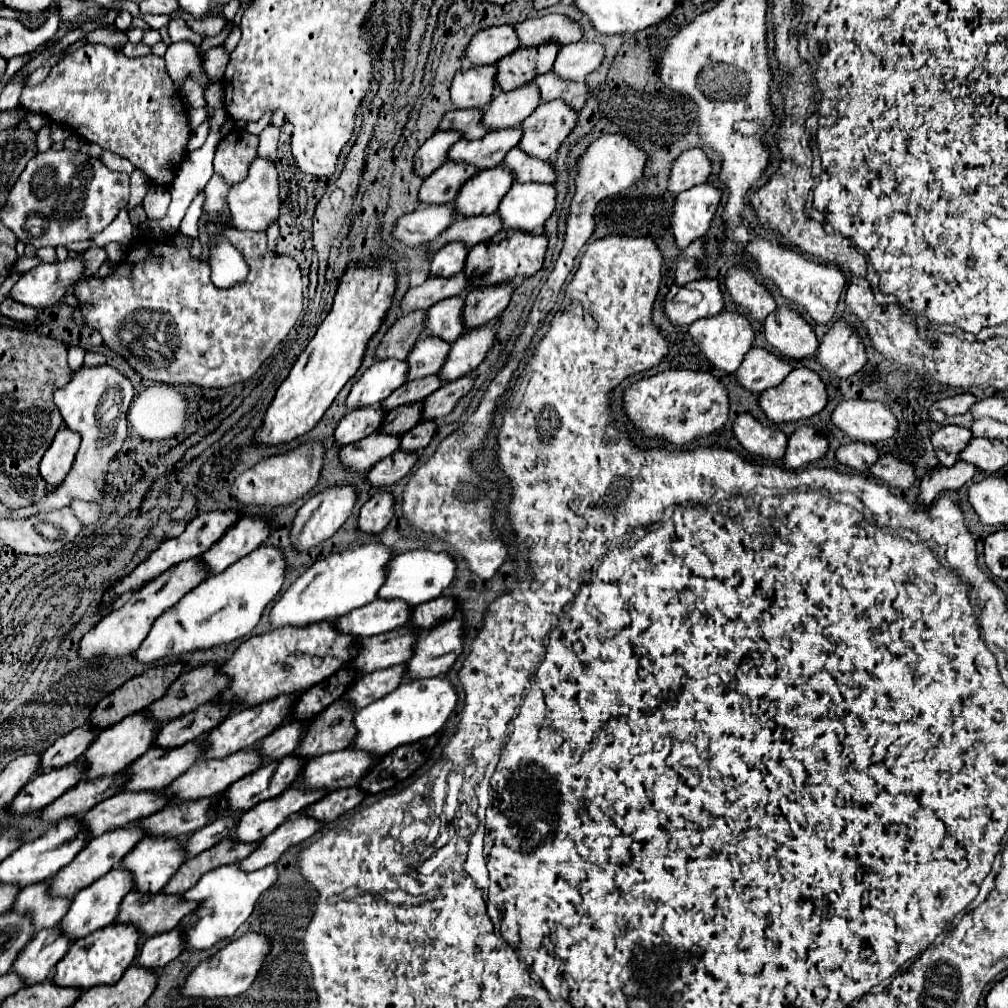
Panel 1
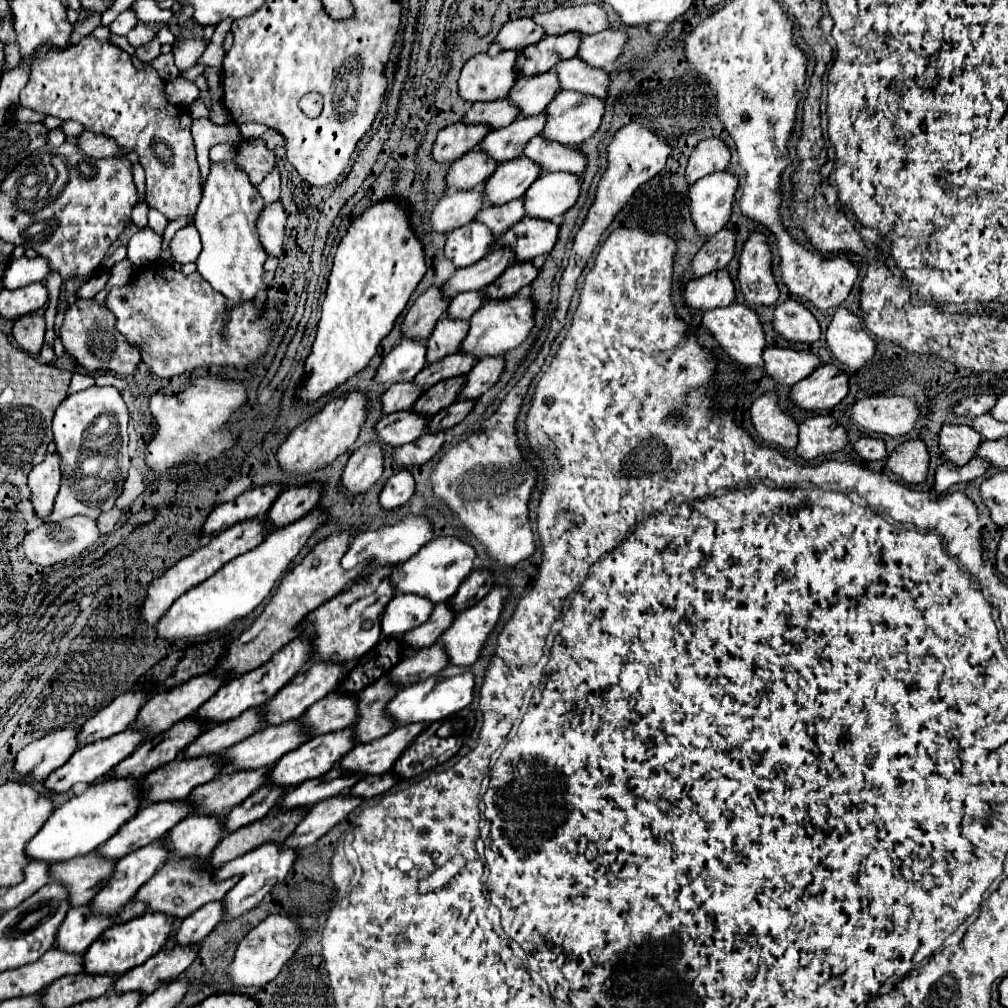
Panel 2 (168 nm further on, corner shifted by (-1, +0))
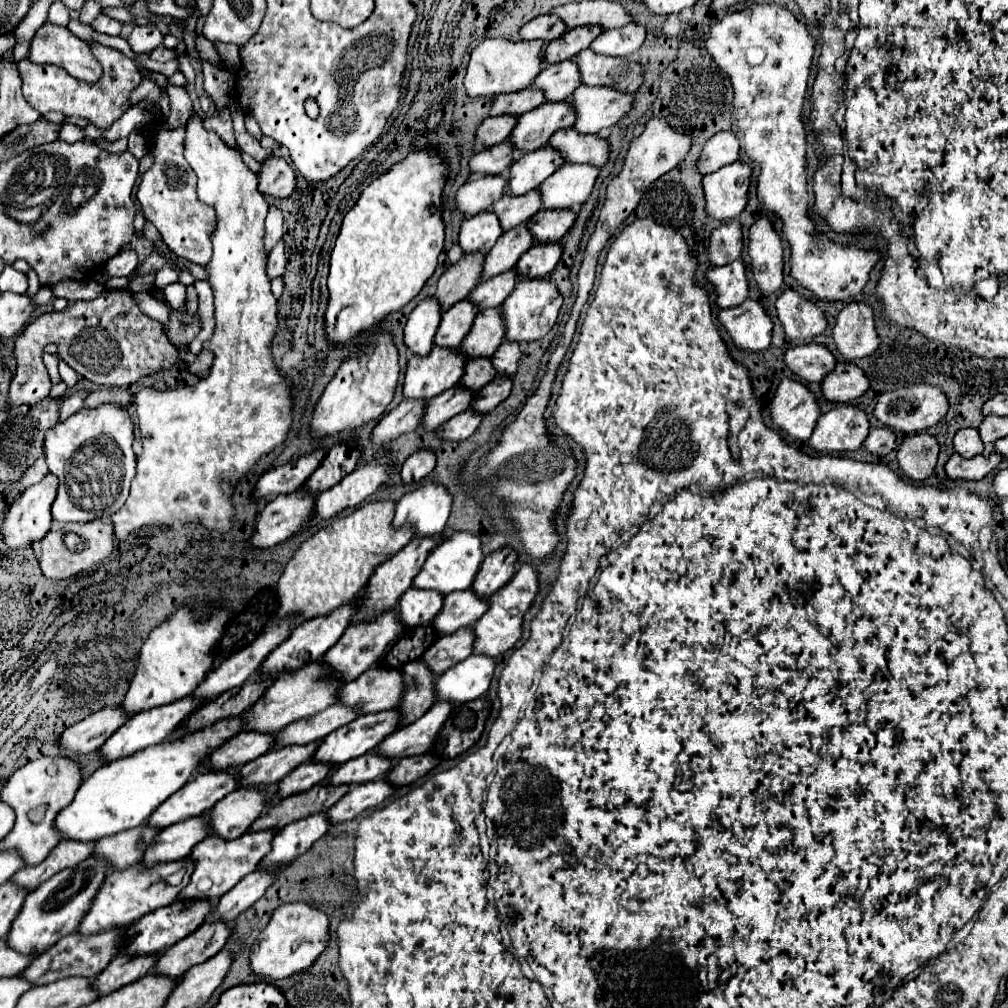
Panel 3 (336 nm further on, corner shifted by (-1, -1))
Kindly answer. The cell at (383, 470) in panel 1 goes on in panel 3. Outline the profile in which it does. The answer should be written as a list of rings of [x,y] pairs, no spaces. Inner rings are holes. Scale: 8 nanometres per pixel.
[[[467,410],[467,412],[461,412],[461,414],[453,416],[453,420],[447,420],[435,434],[441,440],[449,440],[449,442],[465,440],[467,436],[471,436],[475,432],[479,422],[481,422],[481,414]]]

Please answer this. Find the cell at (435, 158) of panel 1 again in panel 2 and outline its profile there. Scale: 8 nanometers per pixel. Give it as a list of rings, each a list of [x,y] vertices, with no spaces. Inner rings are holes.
[[[467,123],[449,125],[441,129],[437,135],[437,141],[433,145],[433,159],[439,163],[443,161],[453,163],[455,159],[475,149],[489,131],[491,129],[485,125],[467,125]]]

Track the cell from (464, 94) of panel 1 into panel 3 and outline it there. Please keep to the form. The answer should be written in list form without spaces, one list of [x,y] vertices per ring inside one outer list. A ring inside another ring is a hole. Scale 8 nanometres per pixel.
[[[503,38],[483,40],[473,52],[465,74],[465,90],[471,98],[477,96],[497,96],[497,94],[509,94],[519,92],[533,84],[533,76],[541,72],[541,60],[543,60],[543,46],[541,40],[531,42],[509,42]]]

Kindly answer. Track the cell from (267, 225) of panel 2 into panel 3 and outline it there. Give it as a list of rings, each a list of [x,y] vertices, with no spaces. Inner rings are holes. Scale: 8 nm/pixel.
[[[281,240],[273,246],[273,250],[269,252],[269,264],[267,264],[267,274],[269,278],[275,278],[275,276],[283,276],[283,270],[285,270],[285,246],[281,244]]]

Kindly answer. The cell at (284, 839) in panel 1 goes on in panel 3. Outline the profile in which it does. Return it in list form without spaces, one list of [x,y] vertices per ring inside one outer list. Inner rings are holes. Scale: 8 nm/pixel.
[[[373,780],[373,782],[365,782],[361,786],[353,786],[335,806],[331,806],[327,810],[329,824],[353,820],[363,810],[379,806],[385,798],[389,798],[393,794],[393,790],[395,788],[391,784],[387,784],[385,780]]]

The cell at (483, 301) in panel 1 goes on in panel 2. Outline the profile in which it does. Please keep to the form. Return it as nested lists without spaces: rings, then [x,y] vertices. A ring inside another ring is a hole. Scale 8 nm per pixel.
[[[517,261],[485,289],[485,295],[487,299],[505,299],[517,295],[525,285],[531,285],[537,275],[539,269],[533,265],[533,261]]]

